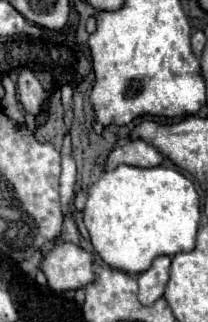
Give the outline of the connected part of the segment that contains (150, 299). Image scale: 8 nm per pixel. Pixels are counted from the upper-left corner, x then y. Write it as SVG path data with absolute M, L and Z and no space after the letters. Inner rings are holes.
M156 257L152 267L138 277L138 301L142 305L152 305L156 299L164 295L170 271L170 257Z

